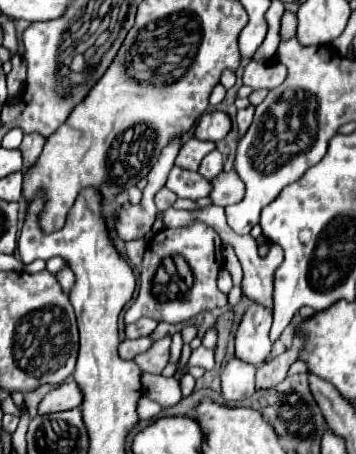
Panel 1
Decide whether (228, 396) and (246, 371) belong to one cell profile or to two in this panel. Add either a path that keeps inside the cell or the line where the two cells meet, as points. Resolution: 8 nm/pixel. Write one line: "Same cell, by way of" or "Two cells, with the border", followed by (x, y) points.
Same cell, by way of (231, 382)

